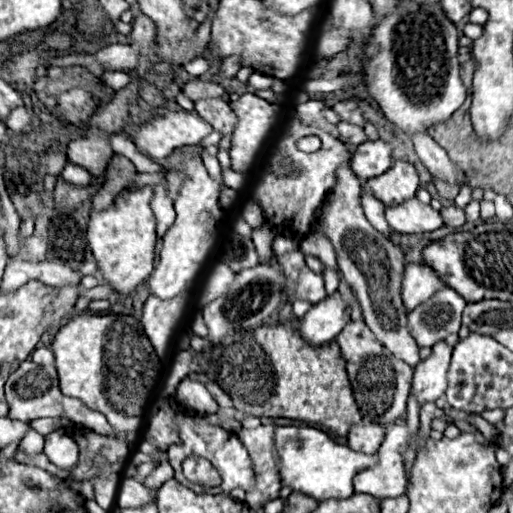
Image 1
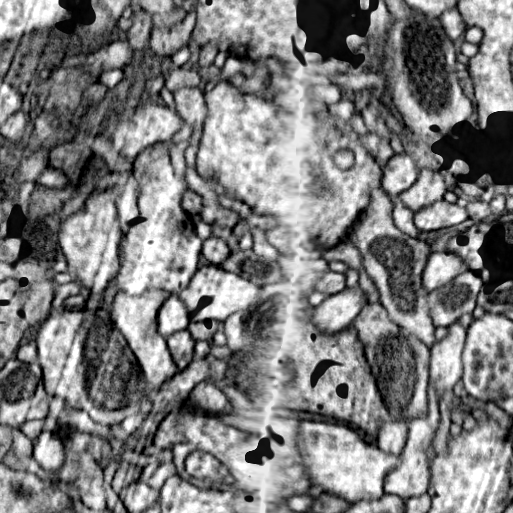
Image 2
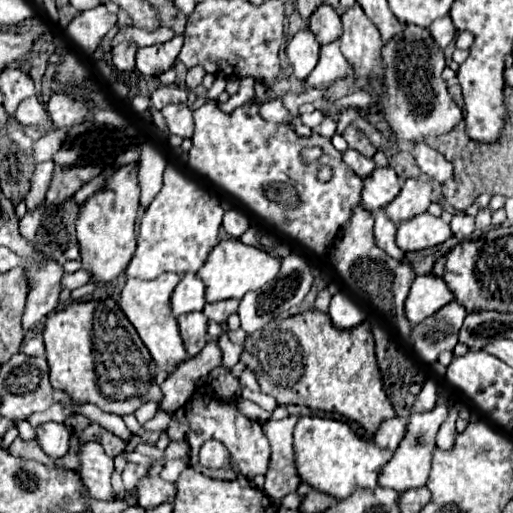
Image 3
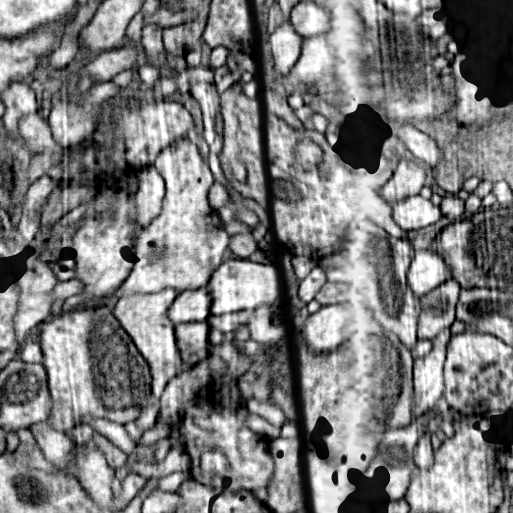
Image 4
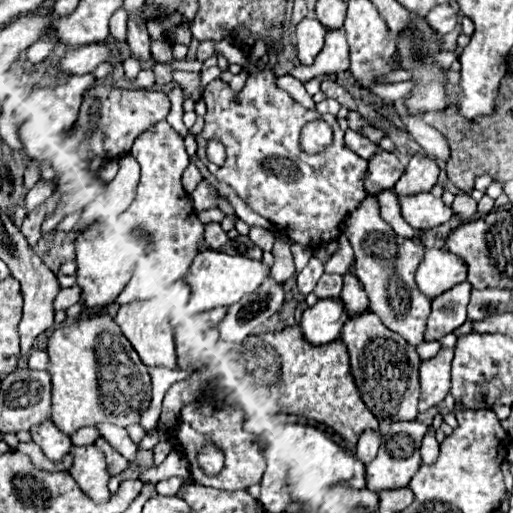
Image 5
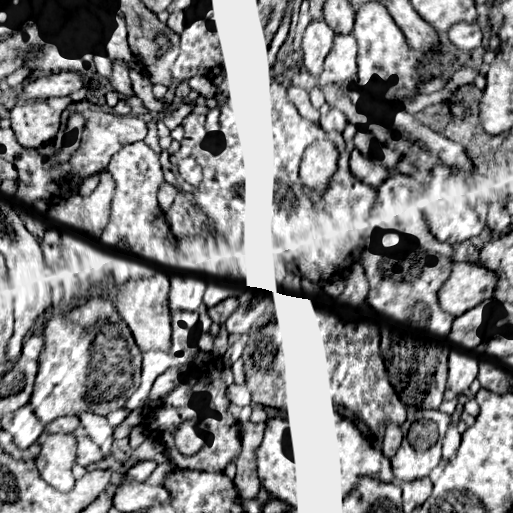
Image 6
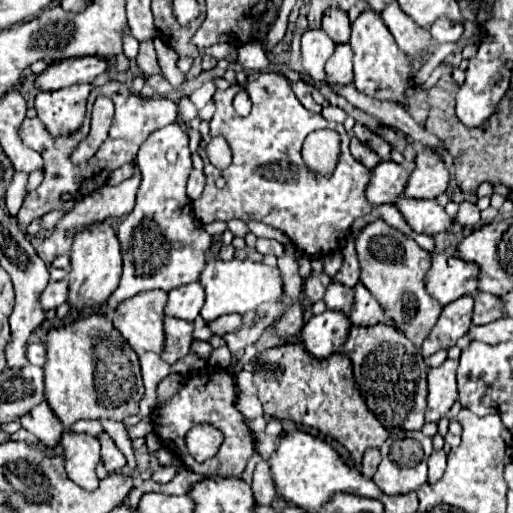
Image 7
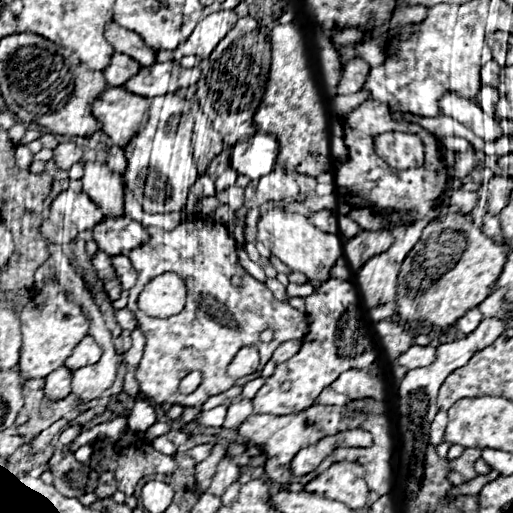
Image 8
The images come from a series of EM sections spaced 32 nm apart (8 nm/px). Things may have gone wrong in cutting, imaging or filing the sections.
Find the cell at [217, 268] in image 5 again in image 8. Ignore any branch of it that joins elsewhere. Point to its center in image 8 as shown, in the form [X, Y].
[299, 245]

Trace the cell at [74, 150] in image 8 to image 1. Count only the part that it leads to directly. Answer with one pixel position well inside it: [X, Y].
[455, 217]

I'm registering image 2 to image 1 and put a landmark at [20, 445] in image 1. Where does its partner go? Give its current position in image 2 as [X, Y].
[10, 450]

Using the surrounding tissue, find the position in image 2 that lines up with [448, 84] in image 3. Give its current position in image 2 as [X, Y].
[458, 77]

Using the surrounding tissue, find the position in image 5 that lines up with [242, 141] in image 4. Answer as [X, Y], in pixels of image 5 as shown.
[223, 126]

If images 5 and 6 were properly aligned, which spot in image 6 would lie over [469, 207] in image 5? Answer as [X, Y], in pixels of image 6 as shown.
[504, 219]

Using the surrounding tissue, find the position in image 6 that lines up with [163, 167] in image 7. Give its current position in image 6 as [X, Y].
[133, 176]

